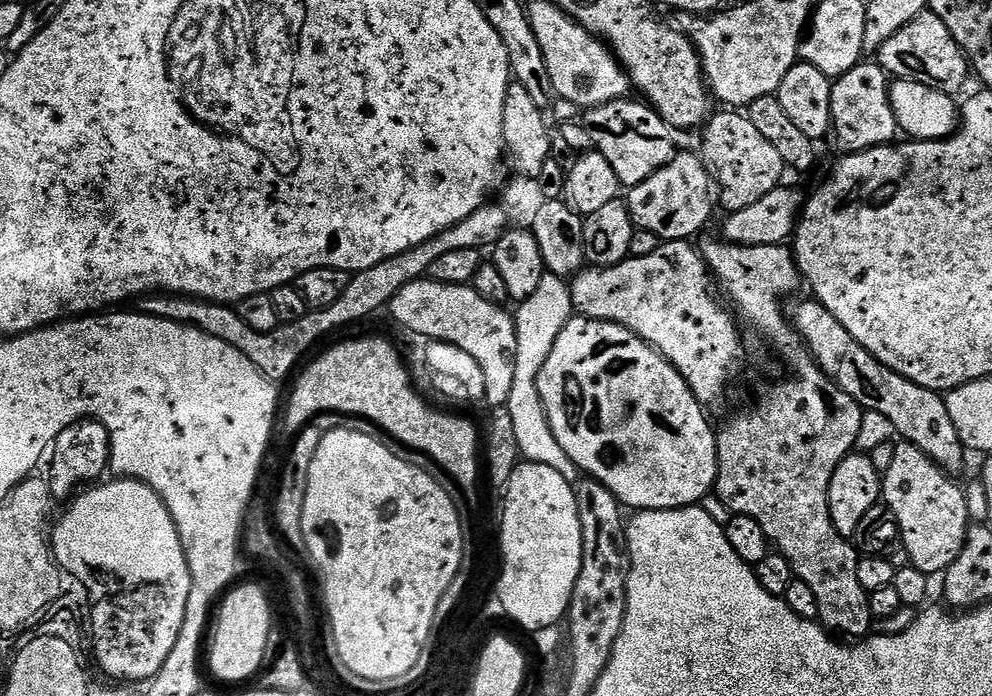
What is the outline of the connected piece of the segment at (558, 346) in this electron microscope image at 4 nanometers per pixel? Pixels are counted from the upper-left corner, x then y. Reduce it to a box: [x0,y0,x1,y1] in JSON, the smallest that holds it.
[537,315,718,512]

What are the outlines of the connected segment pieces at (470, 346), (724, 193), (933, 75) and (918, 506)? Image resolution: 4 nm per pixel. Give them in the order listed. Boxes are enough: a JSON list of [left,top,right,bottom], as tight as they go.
[[390,278,518,409],[698,110,786,213],[878,10,970,97],[882,442,970,574]]

